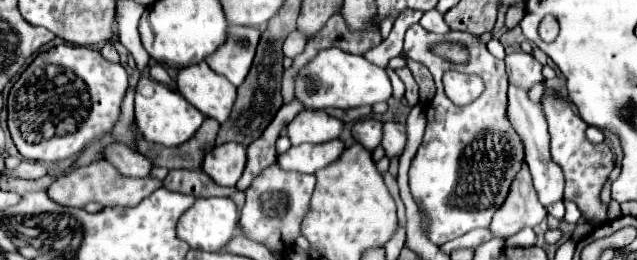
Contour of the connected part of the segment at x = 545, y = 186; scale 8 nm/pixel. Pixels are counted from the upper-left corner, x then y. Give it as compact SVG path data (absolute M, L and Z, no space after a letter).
M524 93L524 119L508 119L514 127L514 131L520 135L520 141L524 143L524 151L526 151L526 163L530 167L532 179L534 179L534 187L536 193L540 197L542 205L550 205L562 199L562 191L564 191L564 175L560 171L560 167L556 163L552 163L552 155L550 155L550 137L548 137L548 127L546 127L546 119L544 113L540 109L540 105L532 103L528 99L528 93Z

